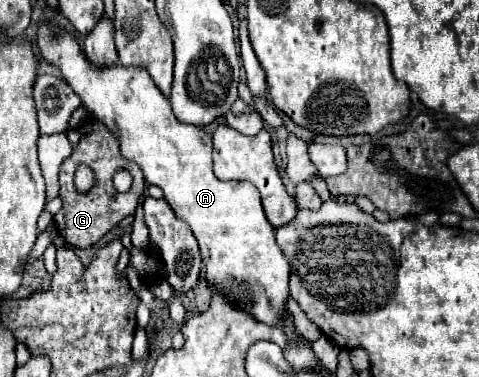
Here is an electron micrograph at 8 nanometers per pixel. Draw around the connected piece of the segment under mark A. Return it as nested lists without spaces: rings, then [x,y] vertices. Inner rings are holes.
[[[40,25],[38,49],[46,61],[54,63],[62,71],[62,77],[80,95],[84,107],[88,107],[96,119],[100,119],[108,129],[112,129],[112,133],[116,133],[124,157],[128,157],[128,161],[136,161],[142,167],[146,181],[150,185],[158,185],[164,191],[164,197],[176,213],[176,217],[184,219],[192,227],[192,233],[198,239],[202,251],[208,287],[226,295],[232,305],[236,305],[240,311],[250,313],[256,321],[266,323],[270,327],[278,327],[288,313],[286,303],[290,297],[290,263],[276,243],[276,229],[268,223],[264,215],[258,189],[248,181],[218,181],[218,177],[212,171],[212,137],[196,125],[178,121],[172,113],[172,107],[168,105],[168,99],[160,93],[160,89],[156,89],[154,81],[148,77],[144,69],[124,65],[108,69],[92,67],[92,63],[86,61],[78,41],[70,33],[60,33],[54,25]]]

